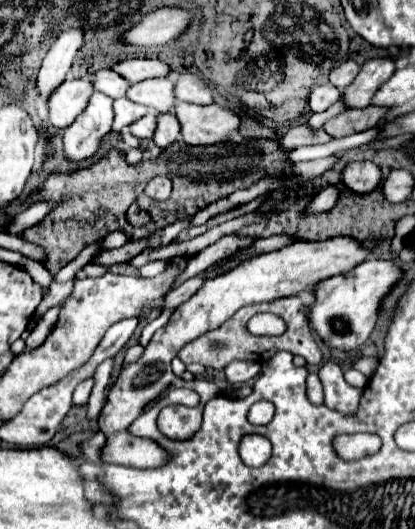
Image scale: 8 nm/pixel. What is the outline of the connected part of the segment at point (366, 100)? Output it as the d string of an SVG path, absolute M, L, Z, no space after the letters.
M371 58L361 66L359 76L353 84L343 90L343 104L347 108L365 108L371 104L373 94L379 90L383 82L391 78L395 72L393 58Z

